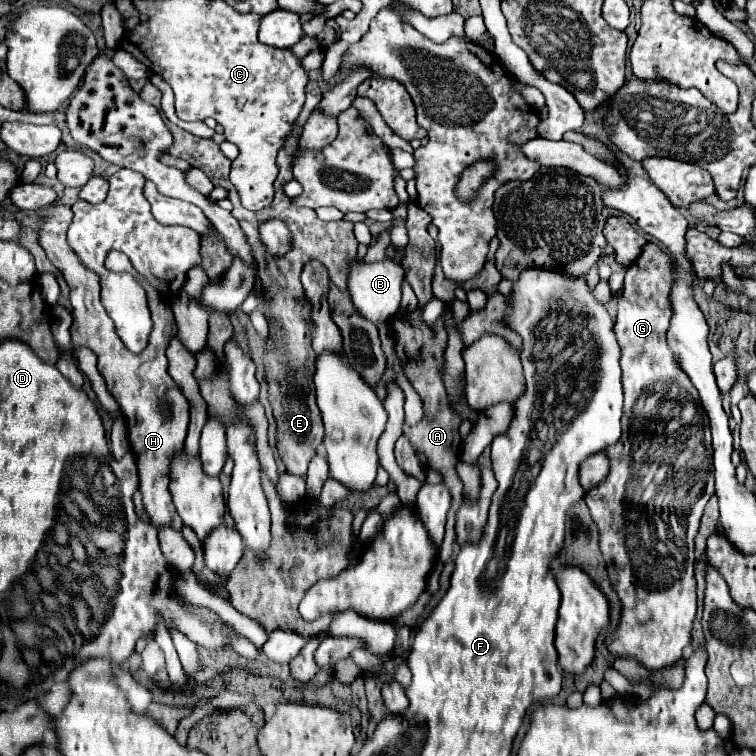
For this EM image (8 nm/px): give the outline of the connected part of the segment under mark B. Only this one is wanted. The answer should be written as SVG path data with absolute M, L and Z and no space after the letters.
M383 260L375 264L355 264L349 276L349 294L359 314L371 320L373 324L395 316L401 302L403 276L405 276L405 270L401 268L401 264L395 264L391 260Z

